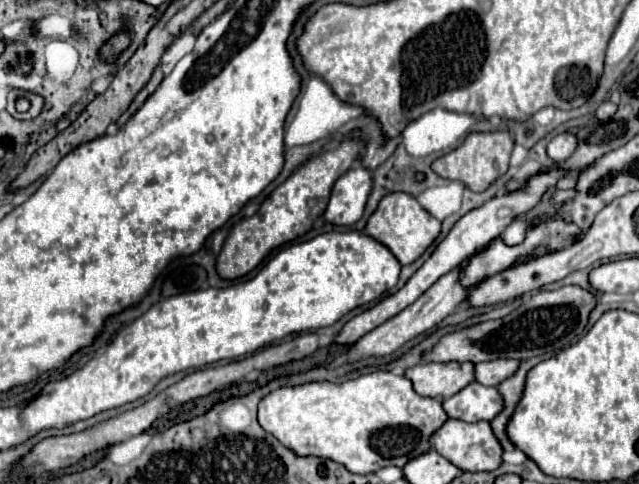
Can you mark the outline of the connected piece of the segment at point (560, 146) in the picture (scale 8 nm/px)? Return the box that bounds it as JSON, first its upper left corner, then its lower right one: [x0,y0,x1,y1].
[547,133,577,161]

